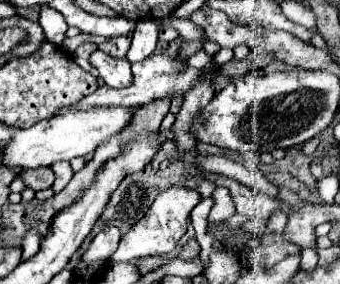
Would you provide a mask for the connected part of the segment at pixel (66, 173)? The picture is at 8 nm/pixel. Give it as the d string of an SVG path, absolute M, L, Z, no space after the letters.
M56 161L56 165L52 165L52 169L54 169L54 173L56 173L56 181L54 181L54 185L52 185L52 191L62 191L66 185L68 185L68 181L72 179L72 175L74 175L74 171L70 169L70 163L68 161Z

